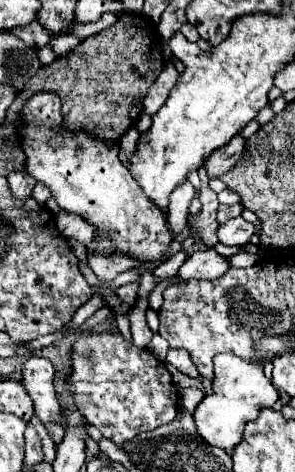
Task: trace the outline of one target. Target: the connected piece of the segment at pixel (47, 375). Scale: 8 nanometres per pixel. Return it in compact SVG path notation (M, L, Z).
M29 356L25 366L23 366L23 386L29 392L35 414L41 420L41 424L47 428L47 434L51 436L53 444L61 444L65 438L65 428L61 428L57 420L61 420L61 406L55 396L55 386L53 386L53 376L55 370L47 358L39 356Z

